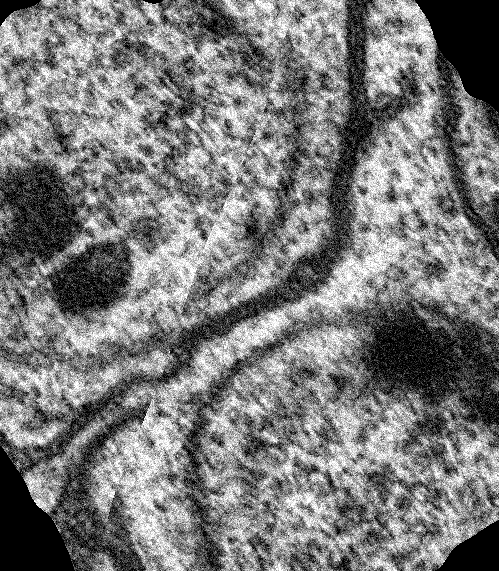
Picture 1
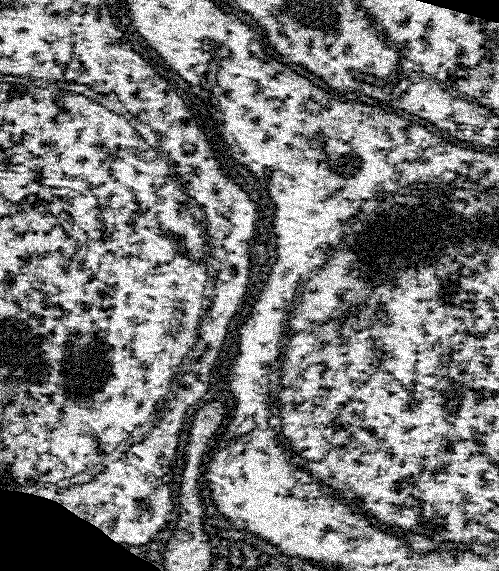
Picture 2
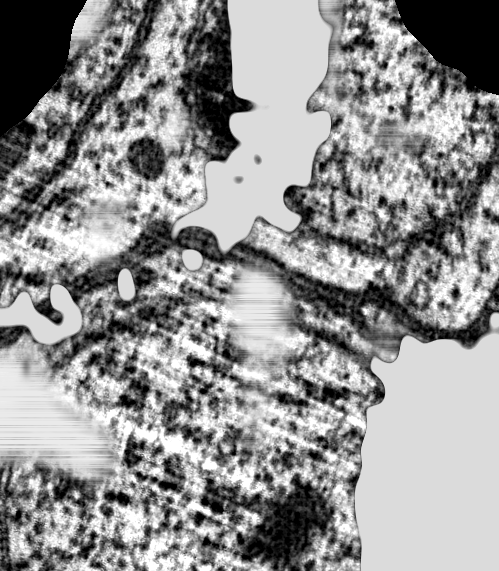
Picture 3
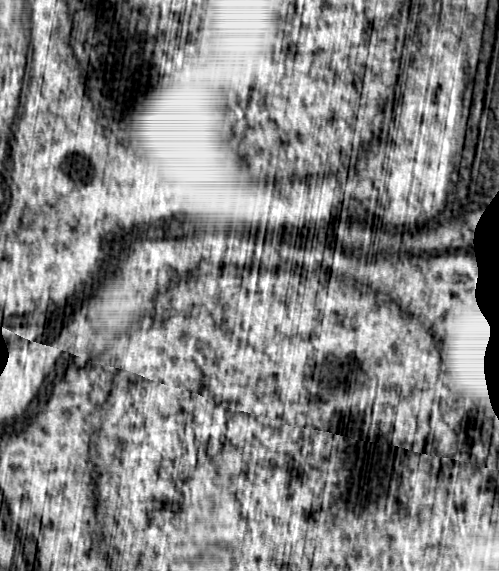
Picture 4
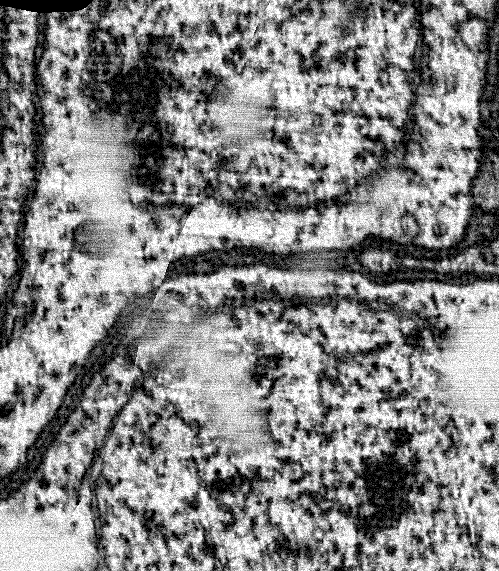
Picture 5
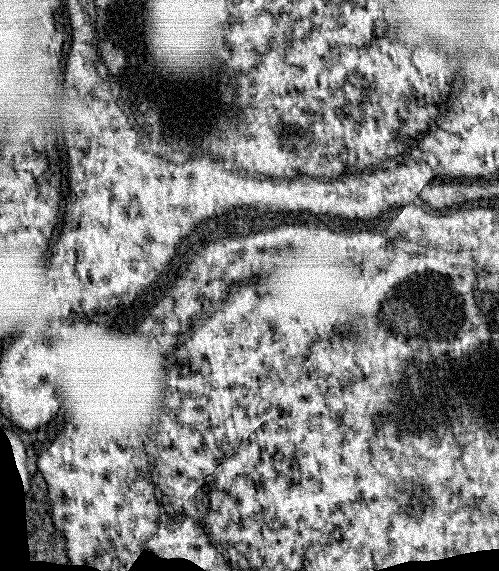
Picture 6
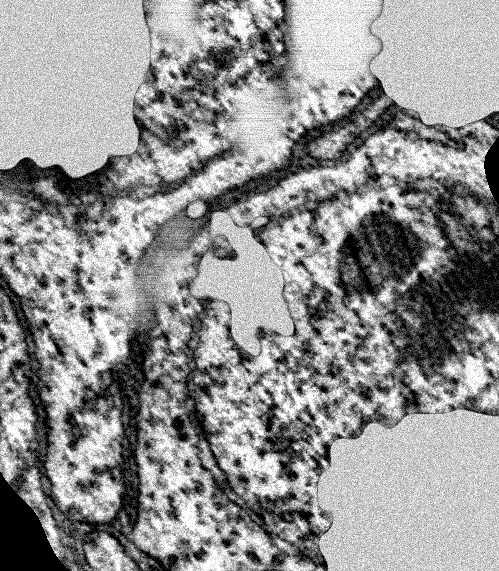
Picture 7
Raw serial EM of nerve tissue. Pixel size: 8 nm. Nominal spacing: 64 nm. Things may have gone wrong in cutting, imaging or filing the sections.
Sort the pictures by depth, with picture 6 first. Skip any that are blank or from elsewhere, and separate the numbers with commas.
6, 7, 1, 2, 4, 3, 5

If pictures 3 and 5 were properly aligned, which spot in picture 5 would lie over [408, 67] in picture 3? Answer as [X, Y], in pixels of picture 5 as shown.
[309, 23]

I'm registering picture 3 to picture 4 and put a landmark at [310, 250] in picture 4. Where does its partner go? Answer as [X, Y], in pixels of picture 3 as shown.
[333, 320]

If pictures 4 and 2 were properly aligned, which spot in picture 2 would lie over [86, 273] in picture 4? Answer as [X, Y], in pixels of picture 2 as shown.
[242, 149]

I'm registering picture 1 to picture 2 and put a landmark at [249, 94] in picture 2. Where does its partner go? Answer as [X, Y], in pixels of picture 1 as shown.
[406, 150]

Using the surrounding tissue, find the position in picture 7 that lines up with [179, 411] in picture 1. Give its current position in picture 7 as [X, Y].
[298, 91]

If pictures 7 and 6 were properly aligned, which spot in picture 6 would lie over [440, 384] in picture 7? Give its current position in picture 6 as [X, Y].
[406, 454]

